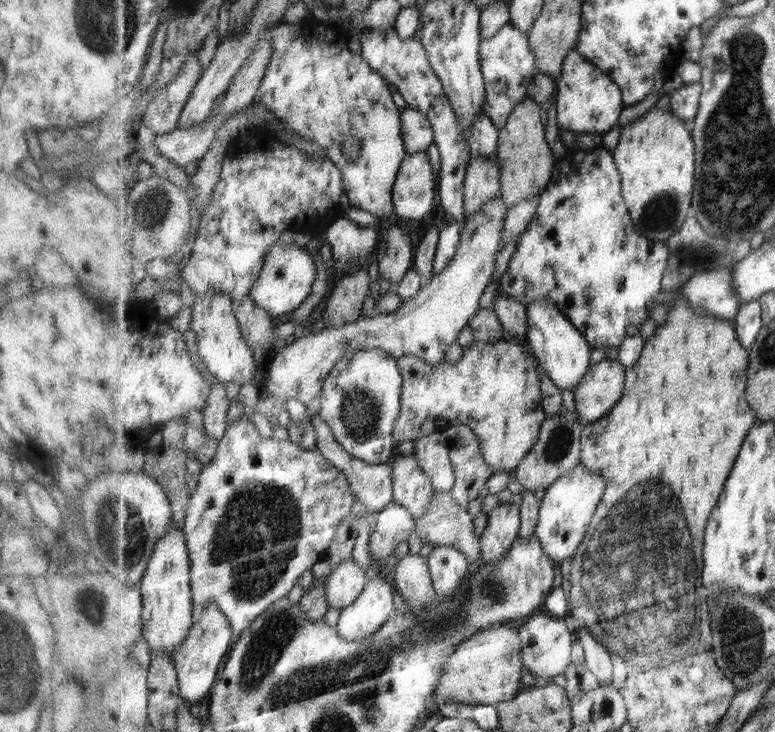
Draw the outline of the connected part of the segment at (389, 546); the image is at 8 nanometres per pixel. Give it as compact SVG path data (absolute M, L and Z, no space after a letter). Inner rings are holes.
M395 502L382 510L376 518L376 529L370 535L369 553L371 554L376 569L381 568L387 558L395 555L395 548L405 542L416 531L416 520L411 511Z

